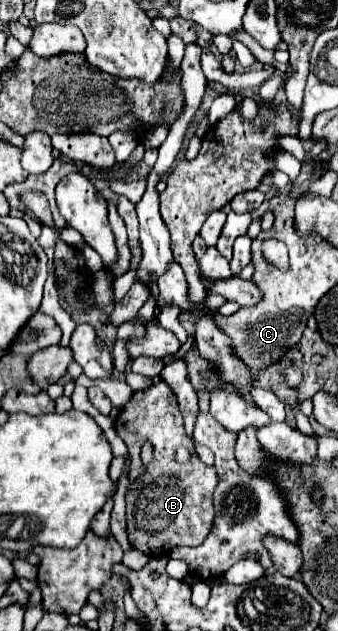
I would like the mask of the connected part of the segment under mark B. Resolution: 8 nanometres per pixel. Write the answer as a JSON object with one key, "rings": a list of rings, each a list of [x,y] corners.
{"rings":[[[156,380],[146,390],[134,392],[132,400],[120,410],[114,426],[130,452],[130,480],[136,480],[142,474],[142,442],[150,440],[156,450],[154,462],[144,472],[142,486],[126,492],[130,544],[148,556],[162,556],[174,546],[198,546],[204,542],[214,524],[216,512],[212,494],[218,478],[216,470],[198,458],[192,438],[188,438],[184,430],[184,418],[170,386],[164,380]]]}

